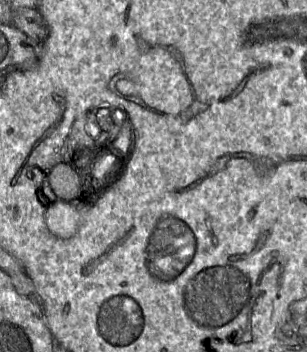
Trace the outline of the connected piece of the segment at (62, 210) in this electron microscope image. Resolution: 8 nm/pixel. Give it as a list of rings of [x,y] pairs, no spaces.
[[[55,201],[46,210],[46,225],[60,239],[73,237],[79,228],[79,213],[74,205]]]

